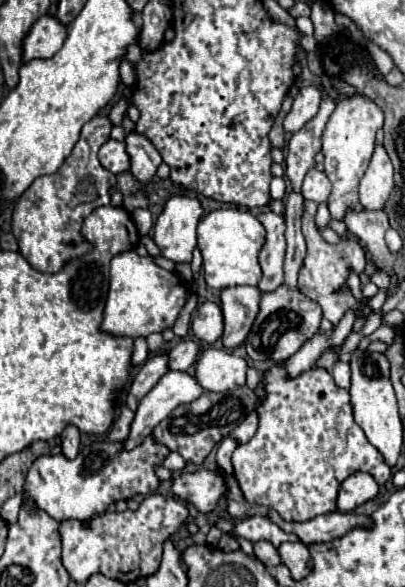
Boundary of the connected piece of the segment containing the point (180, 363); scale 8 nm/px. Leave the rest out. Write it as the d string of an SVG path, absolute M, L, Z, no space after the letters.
M183 339L169 353L169 369L187 371L195 363L197 353L199 353L199 345L193 339Z

